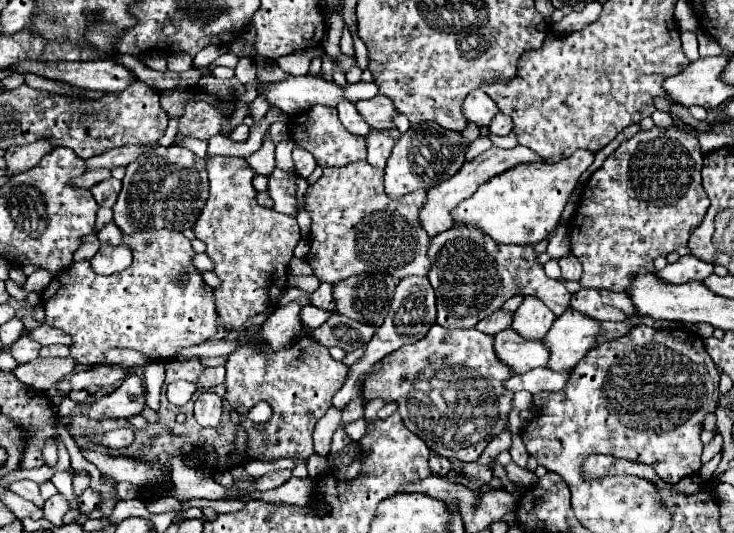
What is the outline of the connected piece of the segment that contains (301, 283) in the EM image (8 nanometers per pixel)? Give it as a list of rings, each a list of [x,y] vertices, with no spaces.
[[[287,276],[287,286],[293,286],[293,288],[299,288],[299,290],[305,290],[305,292],[313,292],[319,288],[319,278],[315,276]]]

